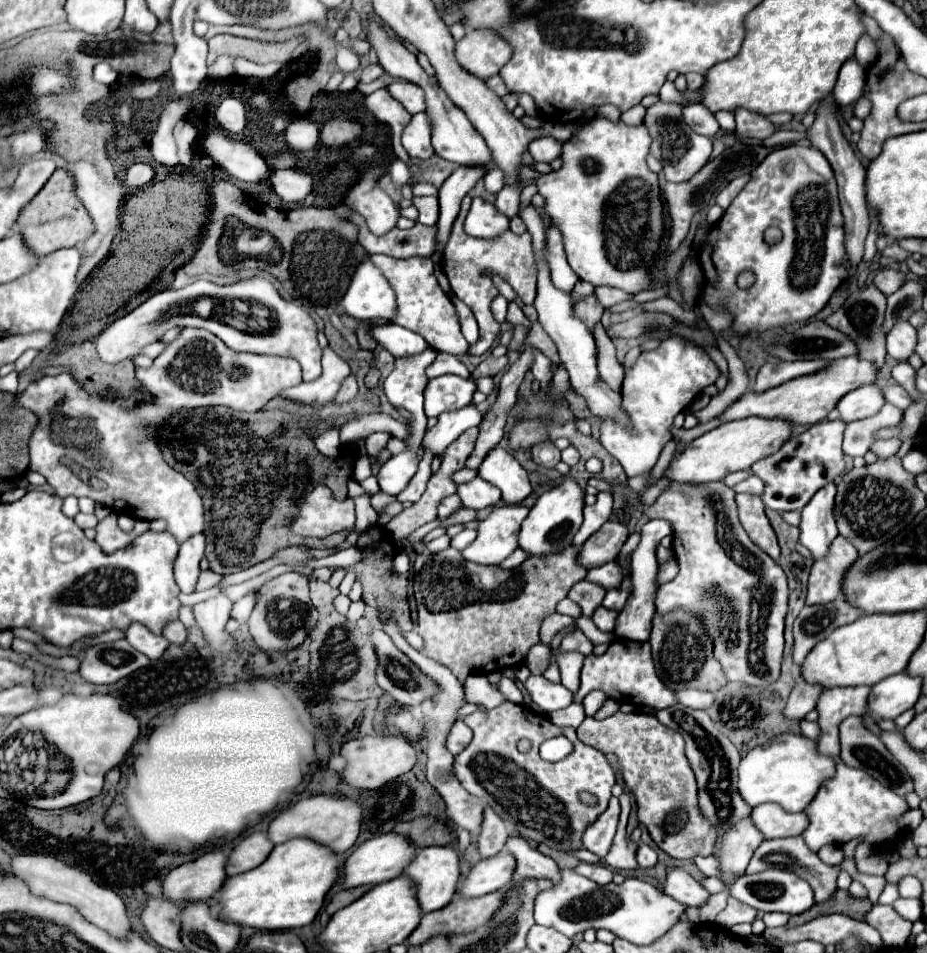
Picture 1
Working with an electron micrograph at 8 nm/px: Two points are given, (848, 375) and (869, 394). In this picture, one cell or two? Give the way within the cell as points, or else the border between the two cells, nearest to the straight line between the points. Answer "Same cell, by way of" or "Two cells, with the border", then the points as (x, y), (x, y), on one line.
Two cells, with the border (836, 408), (837, 402), (844, 395), (850, 393), (850, 391), (855, 391), (864, 385), (877, 382)

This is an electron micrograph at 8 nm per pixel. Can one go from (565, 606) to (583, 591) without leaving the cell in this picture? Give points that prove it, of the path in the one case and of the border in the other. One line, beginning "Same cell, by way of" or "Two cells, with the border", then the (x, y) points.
Two cells, with the border (568, 596), (568, 599), (572, 599), (574, 603), (578, 603), (580, 609), (582, 609), (582, 615)

